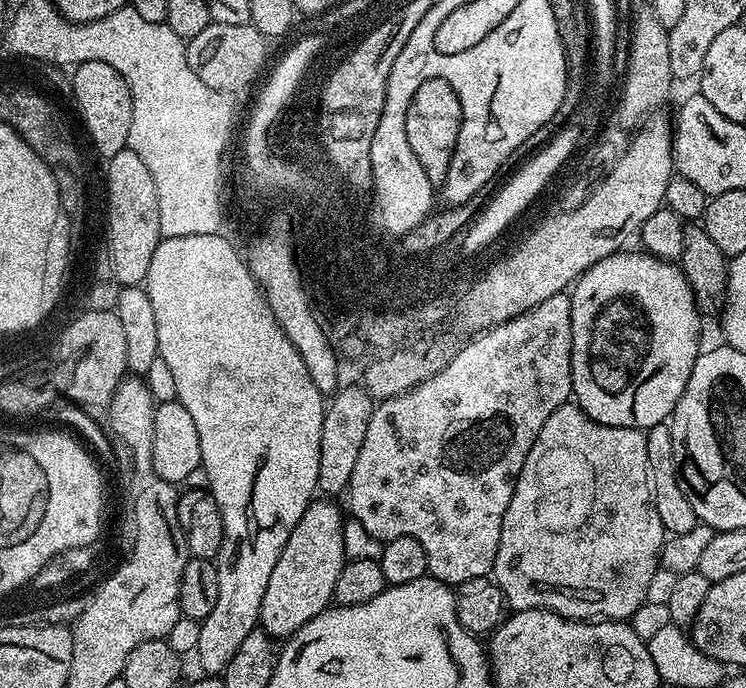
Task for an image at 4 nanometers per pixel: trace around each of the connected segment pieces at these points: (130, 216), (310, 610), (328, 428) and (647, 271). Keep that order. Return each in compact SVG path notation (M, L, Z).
M123 148L118 154L107 157L106 164L106 172L111 177L110 192L107 194L107 207L112 218L111 264L117 270L122 286L140 286L148 279L150 258L162 239L158 222L158 192L154 190L154 178L150 178L150 170L146 170L142 158L138 158L131 148Z
M328 498L313 499L302 518L298 518L298 526L290 530L290 538L286 538L286 546L282 546L282 554L270 573L266 595L262 597L259 627L273 638L292 636L333 603L334 582L338 582L346 559L343 546L346 516L331 502Z
M343 385L327 405L322 424L322 438L319 439L319 482L317 487L328 496L340 495L352 481L354 465L358 462L358 452L365 442L366 429L375 408L375 401L361 386Z
M621 250L614 253L613 256L602 258L602 262L590 266L582 273L580 279L576 281L571 289L572 396L575 403L580 405L580 409L590 418L594 418L599 424L647 430L656 424L665 423L671 417L673 410L676 409L678 398L682 398L682 390L686 390L686 382L690 382L690 370L694 370L696 357L702 351L702 345L700 345L700 319L702 319L702 313L696 307L696 299L690 288L690 282L684 277L684 272L680 269L679 263L662 260L660 257L652 256L649 252L643 250L628 251Z

